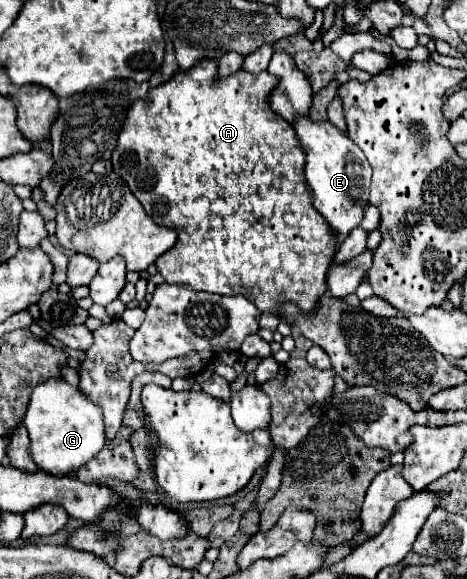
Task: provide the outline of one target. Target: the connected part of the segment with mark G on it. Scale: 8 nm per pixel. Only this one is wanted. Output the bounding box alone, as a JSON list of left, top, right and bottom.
[23,380,105,476]

